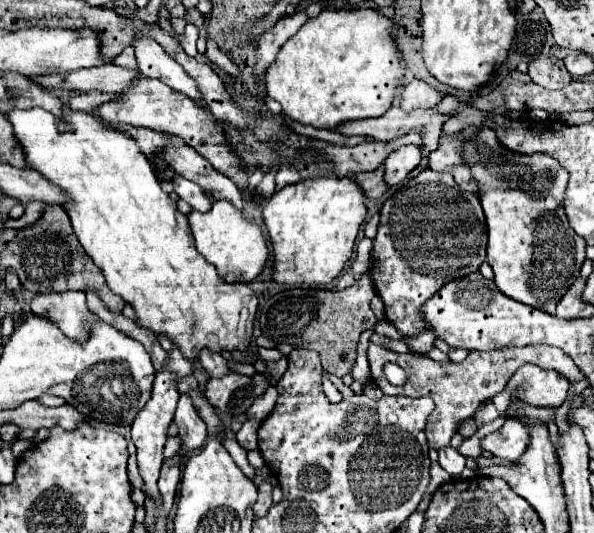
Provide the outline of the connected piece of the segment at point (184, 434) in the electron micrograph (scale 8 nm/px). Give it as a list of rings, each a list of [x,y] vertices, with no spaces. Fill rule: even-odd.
[[[180,395],[178,407],[174,413],[174,423],[178,425],[178,437],[182,441],[182,447],[176,455],[178,459],[182,459],[188,451],[194,451],[204,445],[208,431],[206,431],[206,423],[202,421],[198,409],[194,409],[192,397]]]

